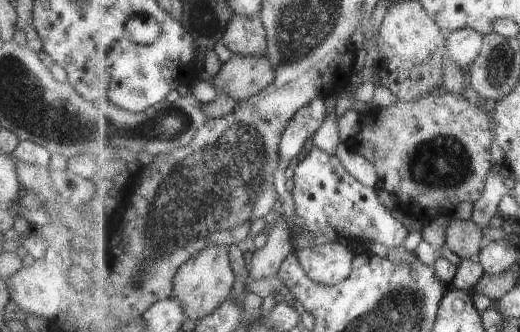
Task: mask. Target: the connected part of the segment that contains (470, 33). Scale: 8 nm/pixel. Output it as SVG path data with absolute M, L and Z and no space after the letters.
M459 28L447 33L446 39L447 52L459 68L467 71L483 48L484 35L473 28Z

